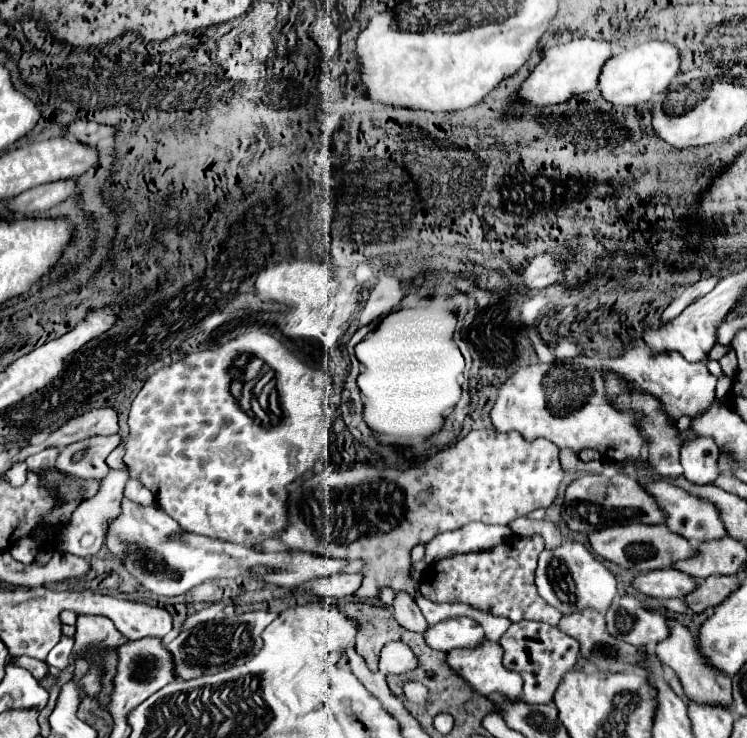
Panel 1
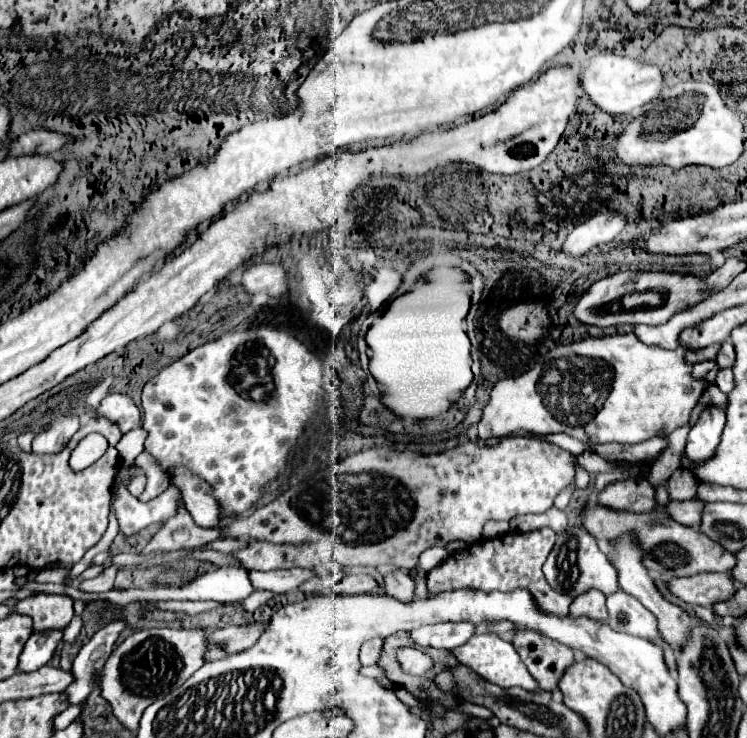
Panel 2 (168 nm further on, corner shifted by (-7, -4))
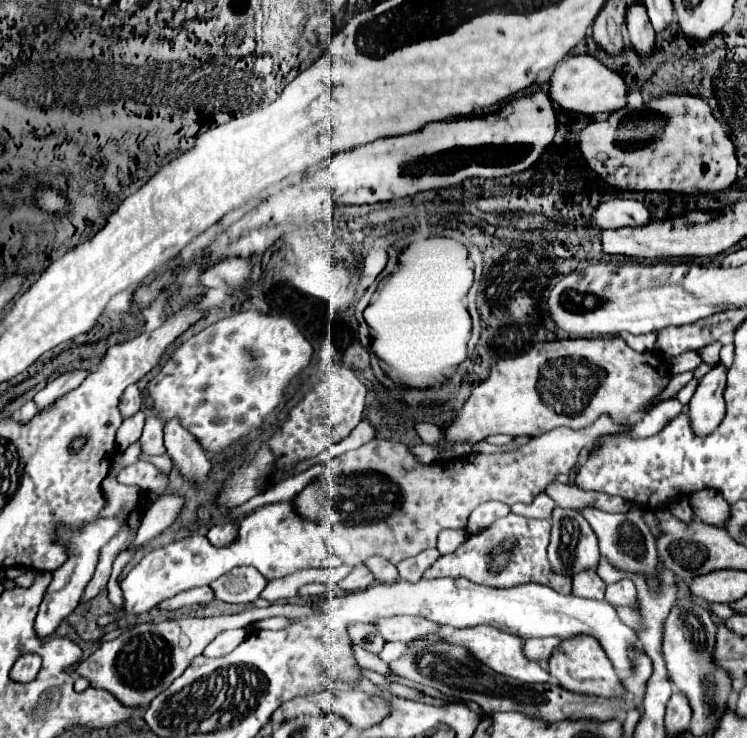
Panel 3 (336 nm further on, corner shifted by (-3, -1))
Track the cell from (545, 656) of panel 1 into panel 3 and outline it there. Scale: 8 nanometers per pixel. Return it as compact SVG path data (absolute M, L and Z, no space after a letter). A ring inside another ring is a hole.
M543 637L543 639L527 639L523 643L523 653L525 657L529 657L531 661L539 661L541 665L545 665L549 661L549 657L553 655L553 651L557 649L561 641L557 637Z

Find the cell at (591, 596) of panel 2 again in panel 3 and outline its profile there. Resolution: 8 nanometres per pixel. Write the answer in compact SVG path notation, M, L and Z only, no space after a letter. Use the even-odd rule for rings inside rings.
M583 571L577 577L573 577L573 595L601 601L603 593L605 593L605 583L597 575L597 571Z

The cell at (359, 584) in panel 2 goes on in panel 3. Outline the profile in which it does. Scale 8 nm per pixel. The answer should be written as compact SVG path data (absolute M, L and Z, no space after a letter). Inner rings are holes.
M359 565L339 583L339 589L343 589L343 591L361 591L361 589L371 587L373 583L375 583L373 573L365 565Z

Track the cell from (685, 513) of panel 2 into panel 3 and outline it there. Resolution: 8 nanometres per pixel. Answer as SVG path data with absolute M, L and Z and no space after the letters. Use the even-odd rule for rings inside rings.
M703 489L691 495L693 515L707 525L721 525L729 517L729 503L721 493L713 489Z

